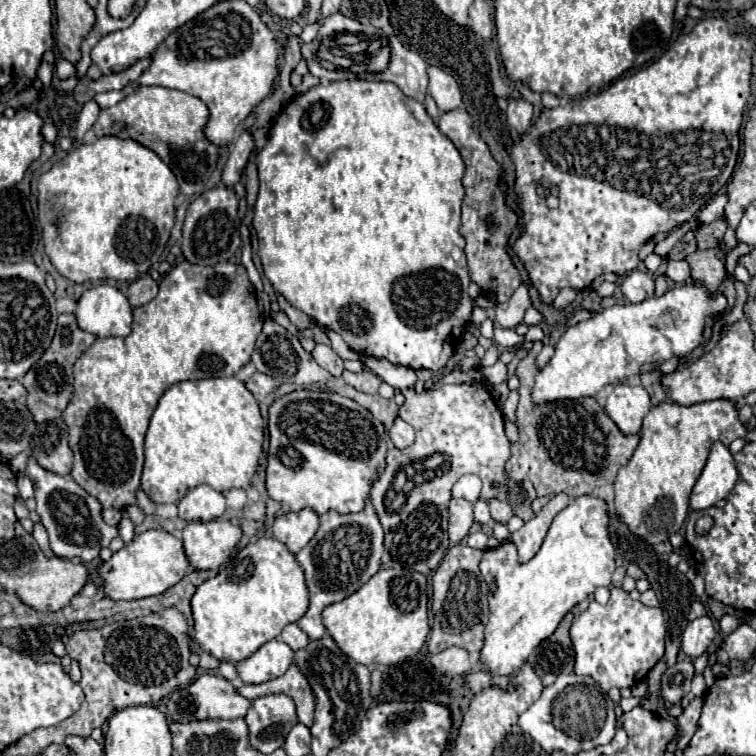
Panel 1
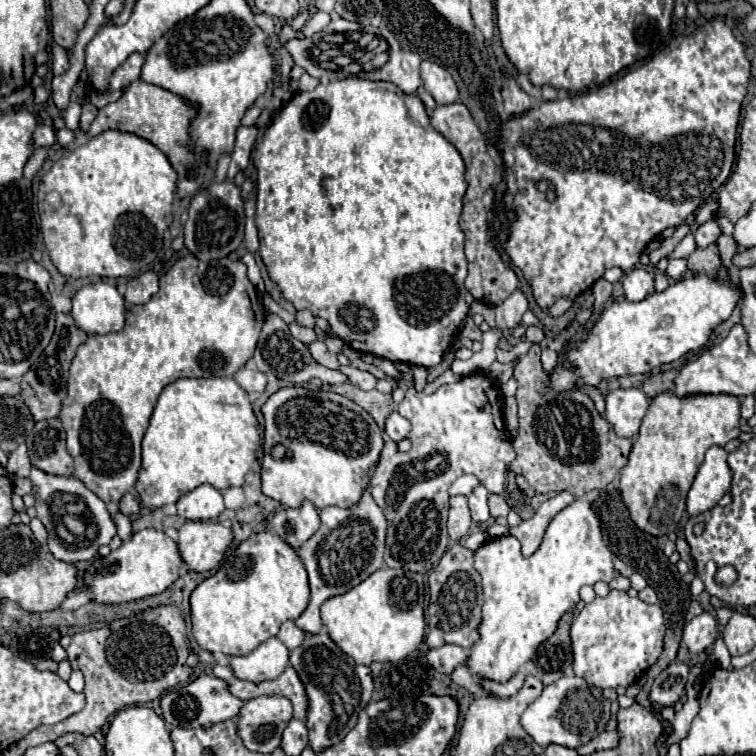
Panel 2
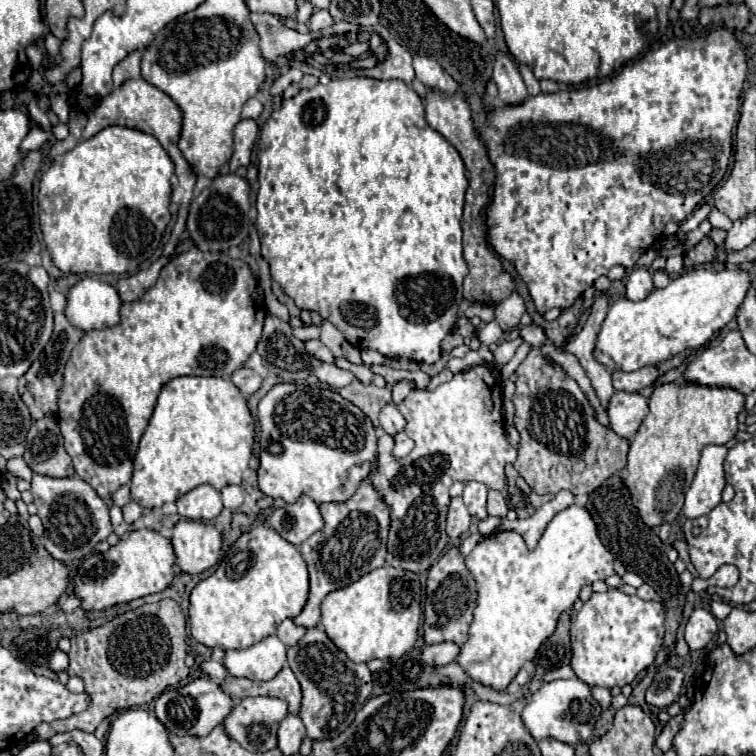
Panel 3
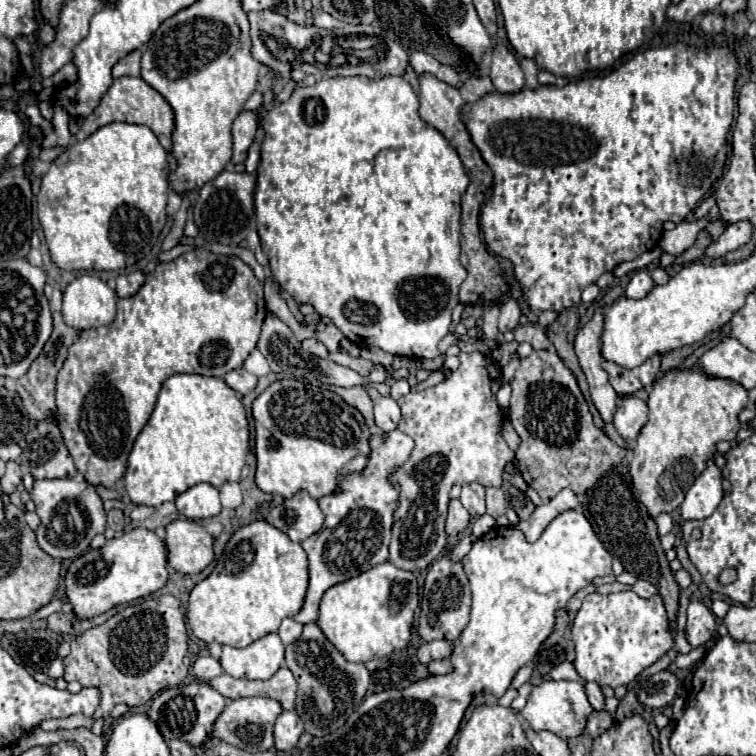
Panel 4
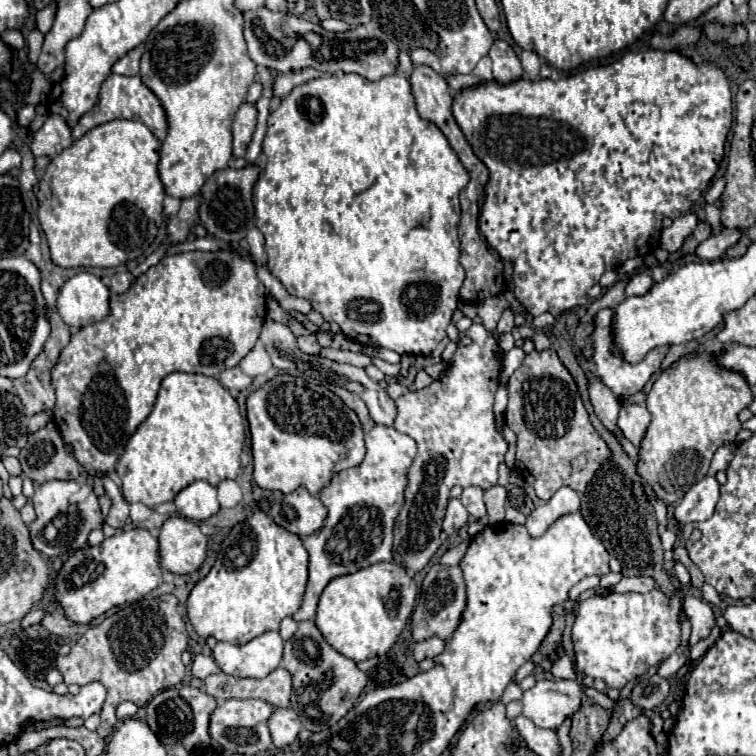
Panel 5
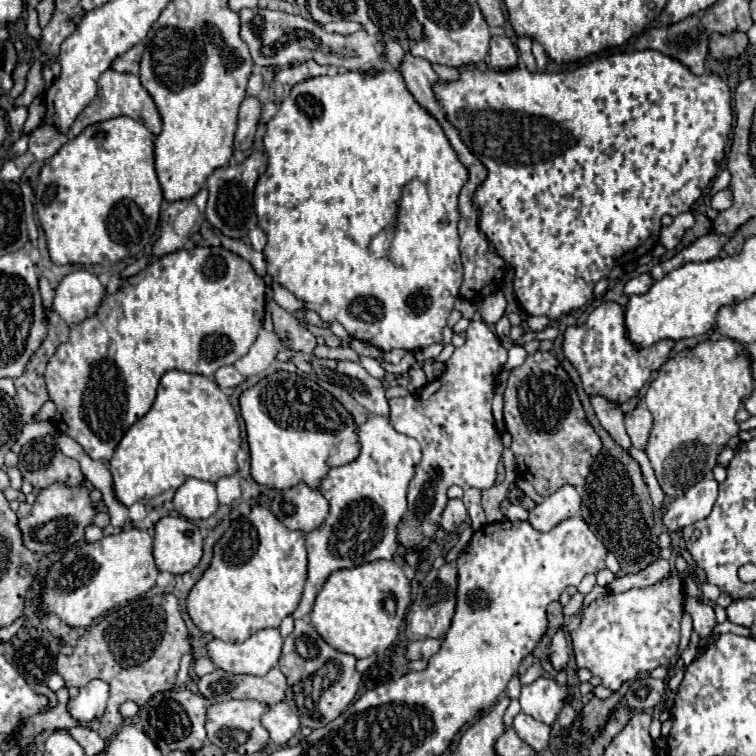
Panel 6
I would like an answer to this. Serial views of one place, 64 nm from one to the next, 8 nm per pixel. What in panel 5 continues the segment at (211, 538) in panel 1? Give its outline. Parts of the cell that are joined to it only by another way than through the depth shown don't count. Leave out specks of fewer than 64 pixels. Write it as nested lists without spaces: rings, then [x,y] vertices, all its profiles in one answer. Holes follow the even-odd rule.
[[[170,516],[160,528],[158,556],[160,556],[160,566],[164,570],[174,574],[190,574],[198,570],[206,560],[206,536],[200,532],[200,526],[196,522],[182,516]]]

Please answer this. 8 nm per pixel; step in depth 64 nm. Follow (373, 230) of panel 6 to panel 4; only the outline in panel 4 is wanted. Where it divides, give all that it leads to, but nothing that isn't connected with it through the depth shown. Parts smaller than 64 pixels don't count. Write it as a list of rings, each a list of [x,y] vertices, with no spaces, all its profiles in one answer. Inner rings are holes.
[[[336,76],[322,78],[314,86],[296,88],[292,96],[274,106],[264,120],[264,142],[260,150],[260,170],[254,194],[258,234],[262,250],[270,260],[274,280],[298,304],[312,304],[314,310],[328,318],[350,342],[358,348],[376,346],[396,356],[406,358],[436,358],[438,342],[450,332],[452,310],[458,304],[458,288],[466,278],[460,264],[460,196],[468,188],[468,176],[460,162],[458,152],[448,140],[418,116],[418,94],[402,76],[384,76],[370,80],[366,76]]]

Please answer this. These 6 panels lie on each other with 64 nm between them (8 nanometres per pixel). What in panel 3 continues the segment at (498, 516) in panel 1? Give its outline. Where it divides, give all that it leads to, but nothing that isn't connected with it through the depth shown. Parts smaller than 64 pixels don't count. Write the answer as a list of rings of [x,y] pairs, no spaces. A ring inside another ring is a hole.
[[[488,490],[488,514],[490,516],[506,516],[508,504],[502,492],[498,490]]]

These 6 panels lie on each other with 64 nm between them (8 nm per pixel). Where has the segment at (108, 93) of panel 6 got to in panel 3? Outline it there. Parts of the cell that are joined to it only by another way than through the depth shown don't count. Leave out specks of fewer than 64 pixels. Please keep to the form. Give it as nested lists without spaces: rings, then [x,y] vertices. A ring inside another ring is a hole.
[[[144,78],[138,80],[126,80],[120,88],[114,88],[90,114],[88,114],[88,124],[82,132],[82,140],[92,138],[96,132],[100,132],[106,126],[126,126],[126,128],[136,128],[142,130],[146,134],[152,134],[158,138],[158,142],[166,148],[168,156],[172,158],[174,166],[176,166],[176,188],[172,192],[172,200],[180,204],[180,208],[188,208],[188,202],[192,200],[192,190],[196,186],[198,176],[192,172],[190,164],[182,158],[180,150],[178,150],[178,136],[180,136],[180,128],[182,128],[182,114],[178,110],[178,106],[164,94],[160,92],[156,86],[148,84]]]

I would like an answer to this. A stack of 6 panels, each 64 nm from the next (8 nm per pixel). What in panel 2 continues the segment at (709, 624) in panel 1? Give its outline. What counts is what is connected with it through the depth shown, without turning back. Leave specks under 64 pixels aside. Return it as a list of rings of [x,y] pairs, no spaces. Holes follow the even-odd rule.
[[[702,612],[700,616],[692,618],[692,622],[686,624],[682,636],[690,654],[704,652],[710,644],[714,644],[716,638],[718,638],[718,626],[716,626],[716,618],[710,612]]]

